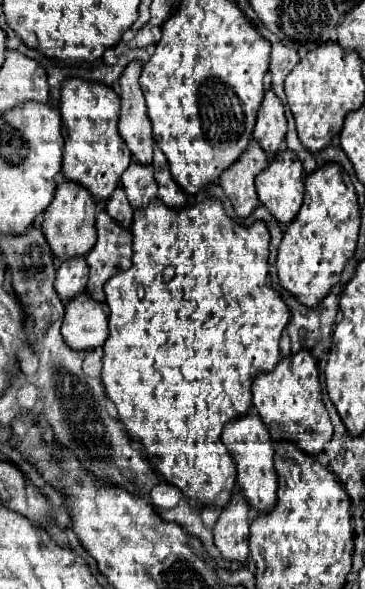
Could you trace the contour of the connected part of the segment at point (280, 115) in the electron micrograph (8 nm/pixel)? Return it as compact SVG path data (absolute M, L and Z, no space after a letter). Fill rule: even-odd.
M266 91L266 97L258 111L258 121L254 127L254 141L266 151L268 159L272 161L278 151L282 149L282 141L286 137L286 115L280 99L274 95L274 91Z

